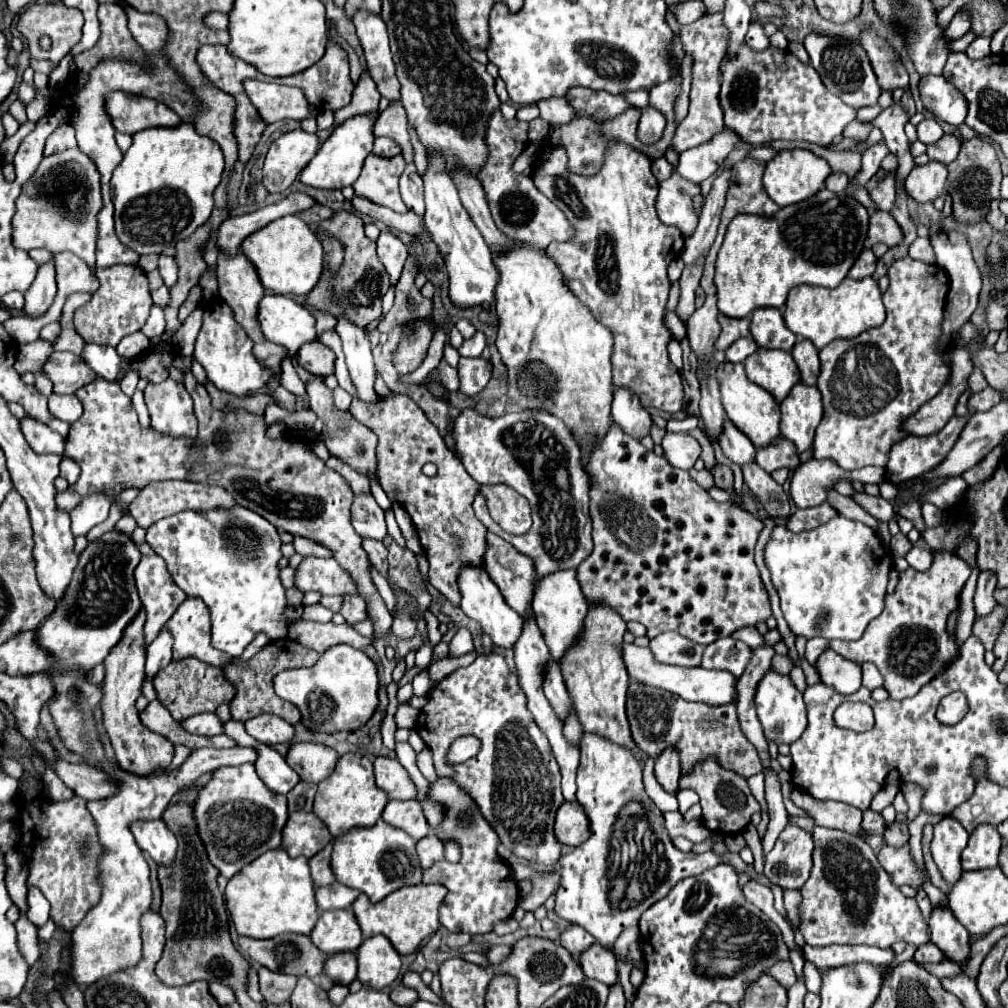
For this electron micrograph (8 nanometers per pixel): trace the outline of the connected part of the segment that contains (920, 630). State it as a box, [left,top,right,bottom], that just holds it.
[830,551,970,699]

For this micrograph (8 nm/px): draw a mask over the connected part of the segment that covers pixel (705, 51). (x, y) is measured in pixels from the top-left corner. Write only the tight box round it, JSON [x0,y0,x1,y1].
[672,15,726,151]

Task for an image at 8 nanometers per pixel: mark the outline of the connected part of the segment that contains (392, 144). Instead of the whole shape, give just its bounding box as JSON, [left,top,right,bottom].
[372,137,402,157]

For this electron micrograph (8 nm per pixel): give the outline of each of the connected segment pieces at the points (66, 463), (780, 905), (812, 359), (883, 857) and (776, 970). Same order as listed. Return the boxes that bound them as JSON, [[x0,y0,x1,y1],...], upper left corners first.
[[60,457,80,485],[771,884,788,922],[792,339,820,385],[878,845,922,887],[766,961,796,989]]

